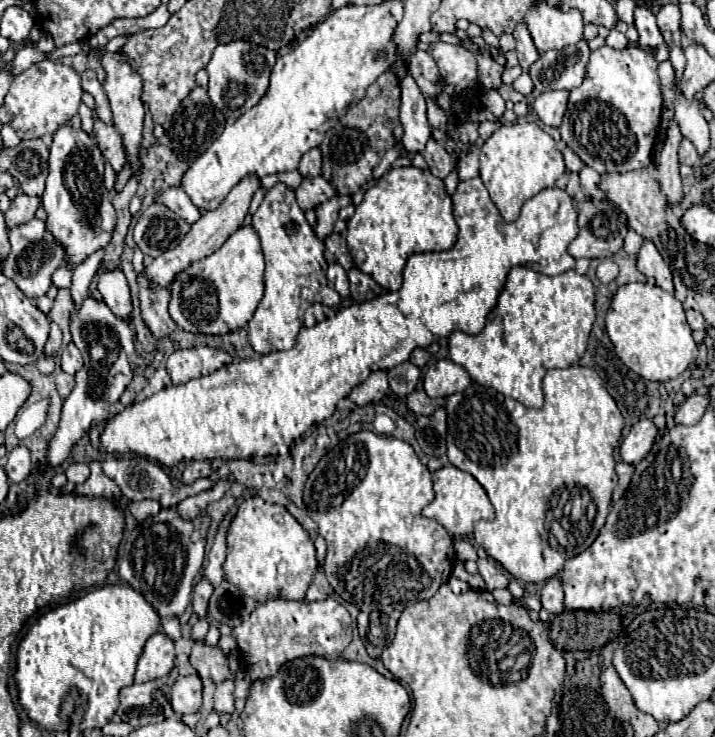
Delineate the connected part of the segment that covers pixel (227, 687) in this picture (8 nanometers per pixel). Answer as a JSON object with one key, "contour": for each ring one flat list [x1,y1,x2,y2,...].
{"contour":[[225,681,221,685,217,685,215,689,215,711,219,713,233,713,233,683]]}

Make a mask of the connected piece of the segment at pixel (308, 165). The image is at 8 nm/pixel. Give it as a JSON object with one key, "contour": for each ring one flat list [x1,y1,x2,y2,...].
{"contour":[[313,147,309,149,303,157,301,157,301,163,299,163,299,173,303,177,317,177,321,175,321,149,319,147]]}

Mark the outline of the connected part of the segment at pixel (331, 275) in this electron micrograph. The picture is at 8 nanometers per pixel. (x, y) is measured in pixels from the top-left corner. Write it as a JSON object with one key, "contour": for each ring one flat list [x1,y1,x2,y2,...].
{"contour":[[339,263,329,265,329,269,327,269,327,279,329,279,329,285,331,285,341,297,349,297,349,279,347,279,345,269,343,269]]}

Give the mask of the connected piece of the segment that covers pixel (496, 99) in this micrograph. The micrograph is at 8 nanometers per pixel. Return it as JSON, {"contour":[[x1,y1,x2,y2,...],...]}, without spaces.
{"contour":[[487,89,487,91,483,91,481,101,483,101,483,105,487,105,487,109,489,109,495,117,503,117,503,113,505,113,505,101,503,101,503,97,499,95,497,89]]}

